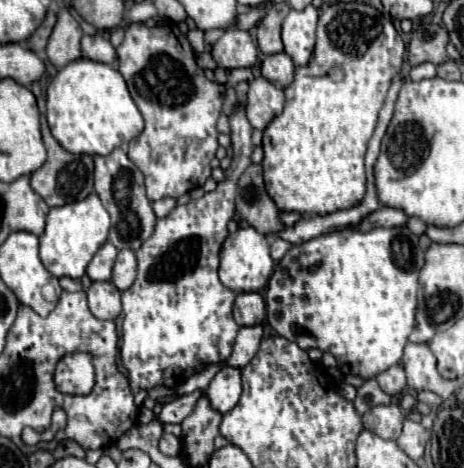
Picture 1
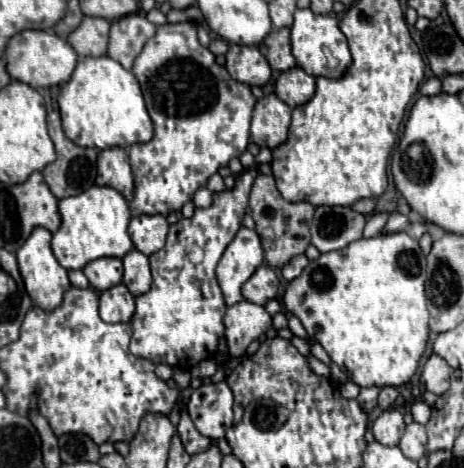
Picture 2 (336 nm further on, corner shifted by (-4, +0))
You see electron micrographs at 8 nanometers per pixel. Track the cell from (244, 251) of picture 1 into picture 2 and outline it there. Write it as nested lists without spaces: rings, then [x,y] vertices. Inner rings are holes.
[[[241,225],[215,269],[227,305],[243,301],[241,285],[255,273],[255,269],[261,263],[263,263],[263,247],[257,231],[251,231]]]

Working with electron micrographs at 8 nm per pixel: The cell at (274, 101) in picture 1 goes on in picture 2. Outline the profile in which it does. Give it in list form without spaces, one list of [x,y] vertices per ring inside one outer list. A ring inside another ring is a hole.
[[[267,95],[257,101],[251,119],[251,141],[259,147],[275,149],[287,139],[291,109],[277,97]]]

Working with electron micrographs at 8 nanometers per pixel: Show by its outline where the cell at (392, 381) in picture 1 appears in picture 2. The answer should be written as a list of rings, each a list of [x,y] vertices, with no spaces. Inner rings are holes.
[[[383,387],[379,393],[379,409],[389,409],[397,397],[399,397],[399,391],[395,387]]]

